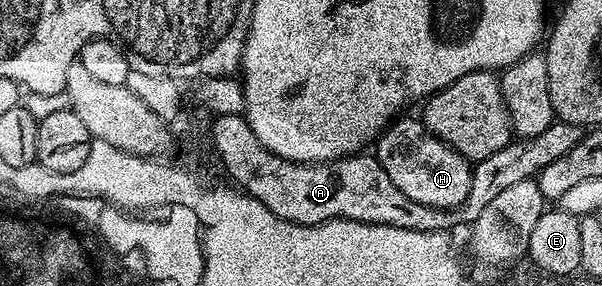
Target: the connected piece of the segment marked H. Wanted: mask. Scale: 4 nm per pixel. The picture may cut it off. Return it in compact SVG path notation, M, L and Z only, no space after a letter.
M399 119L385 129L378 138L377 156L385 167L393 184L409 195L417 203L425 203L425 207L452 209L457 207L469 195L471 186L472 162L462 157L452 145L446 145L431 134L422 120L403 121Z

